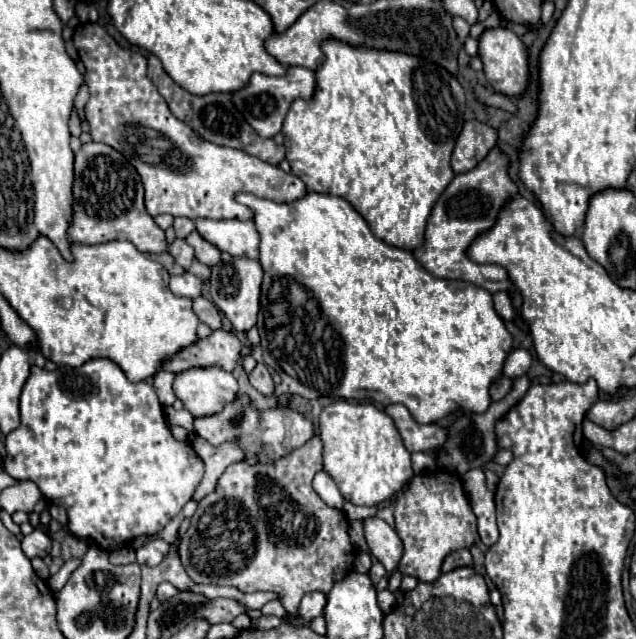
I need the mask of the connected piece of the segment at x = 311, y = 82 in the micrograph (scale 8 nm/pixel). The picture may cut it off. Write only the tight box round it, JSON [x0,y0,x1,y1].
[233,66,315,138]

